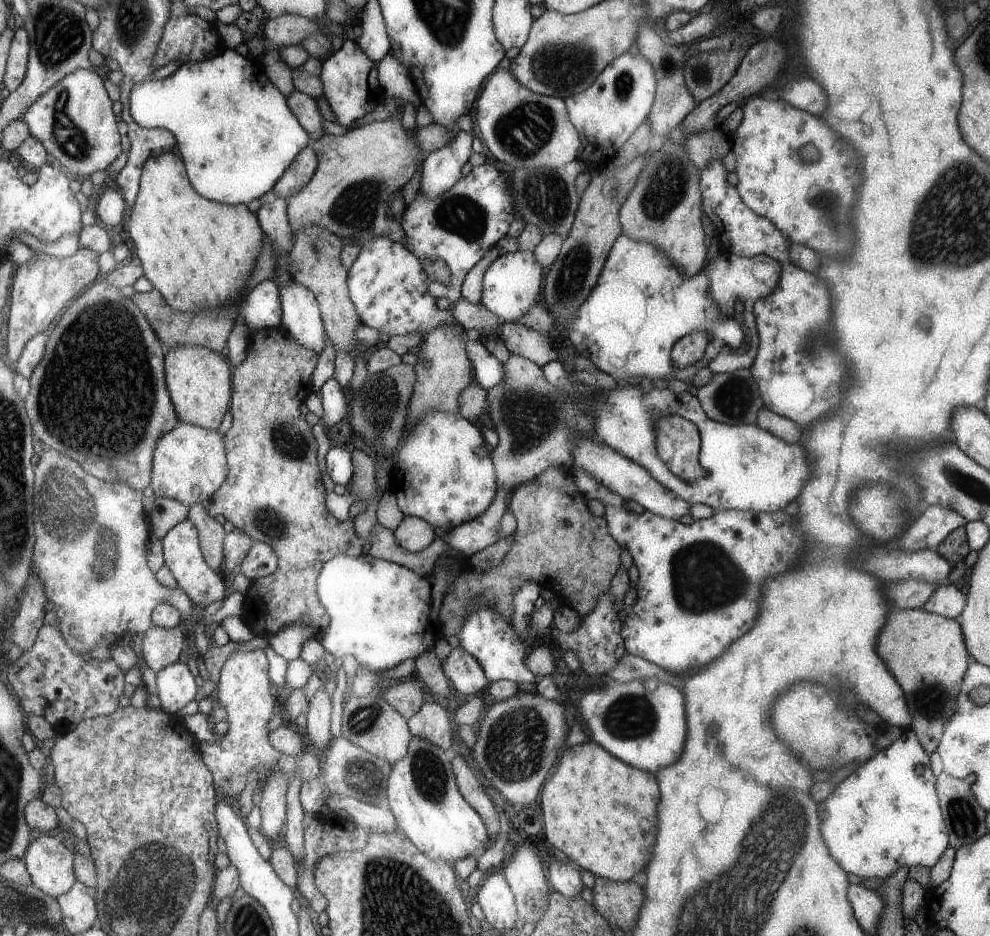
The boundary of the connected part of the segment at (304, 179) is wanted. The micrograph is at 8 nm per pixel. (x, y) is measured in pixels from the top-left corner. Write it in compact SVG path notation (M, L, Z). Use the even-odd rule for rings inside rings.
M309 145L305 146L305 149L292 161L292 164L289 164L287 171L280 177L280 180L277 180L272 192L287 201L287 198L291 198L292 195L300 192L301 188L309 183L318 166L319 158L316 153Z

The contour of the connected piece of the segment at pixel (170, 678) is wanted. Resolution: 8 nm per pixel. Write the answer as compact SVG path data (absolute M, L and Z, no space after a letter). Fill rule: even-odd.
M185 656L176 664L169 664L156 673L156 686L161 709L169 713L185 708L197 694L196 672Z

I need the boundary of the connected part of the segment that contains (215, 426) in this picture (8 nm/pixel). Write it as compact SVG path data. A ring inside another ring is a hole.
M179 344L166 350L165 372L168 388L180 421L208 430L219 430L232 408L234 367L225 353L195 344Z

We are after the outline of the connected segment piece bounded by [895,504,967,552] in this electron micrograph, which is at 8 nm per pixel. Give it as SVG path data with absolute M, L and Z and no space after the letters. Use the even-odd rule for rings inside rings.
M941 504L929 505L927 510L911 522L911 526L895 538L895 546L906 552L937 548L941 540L967 520L953 508Z

